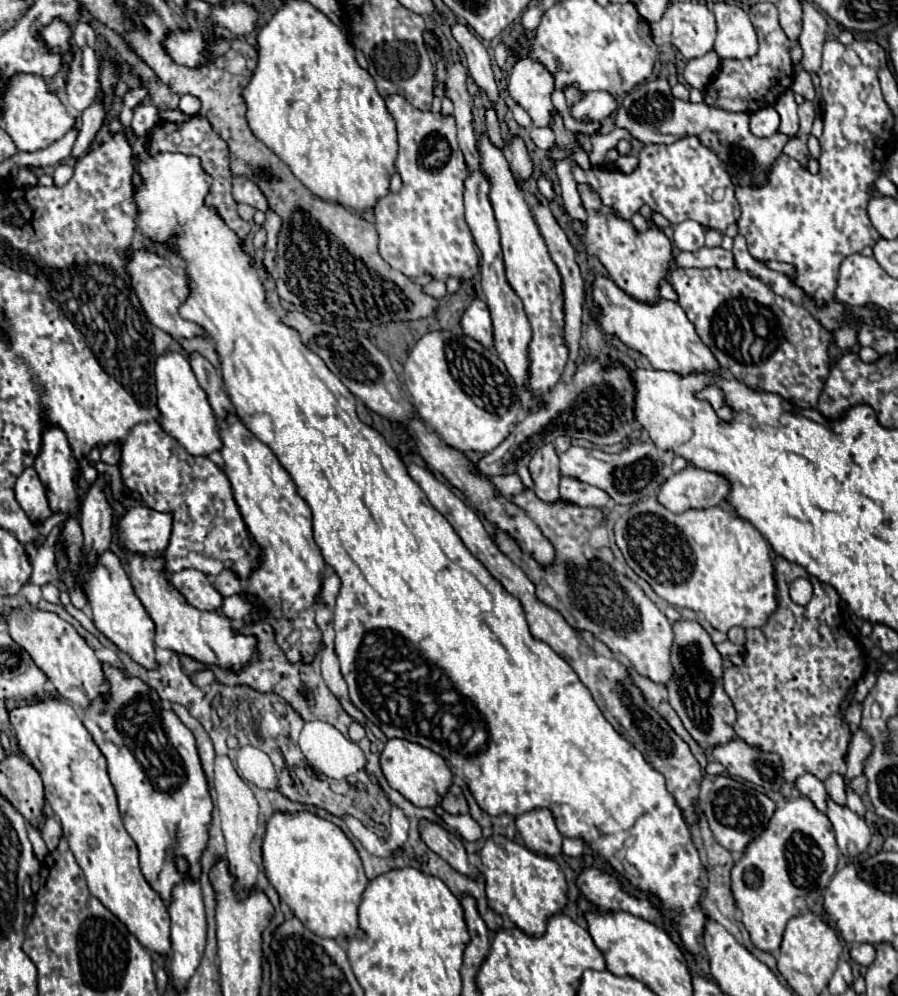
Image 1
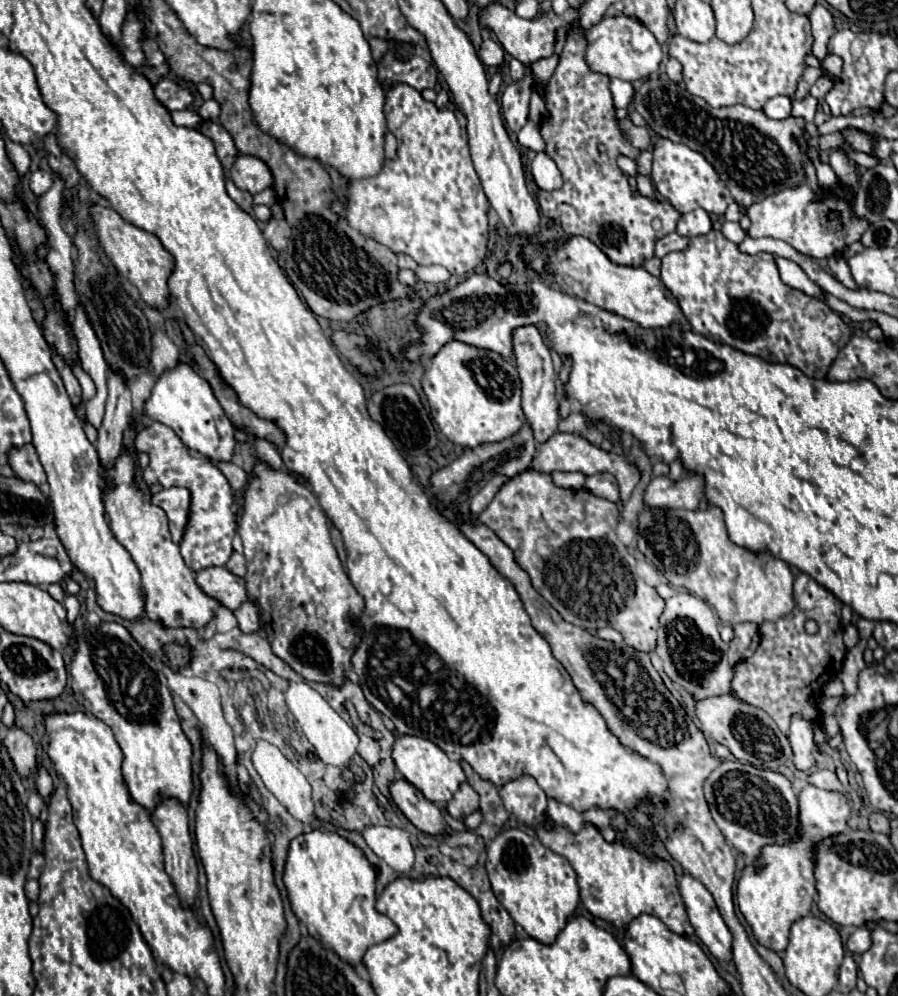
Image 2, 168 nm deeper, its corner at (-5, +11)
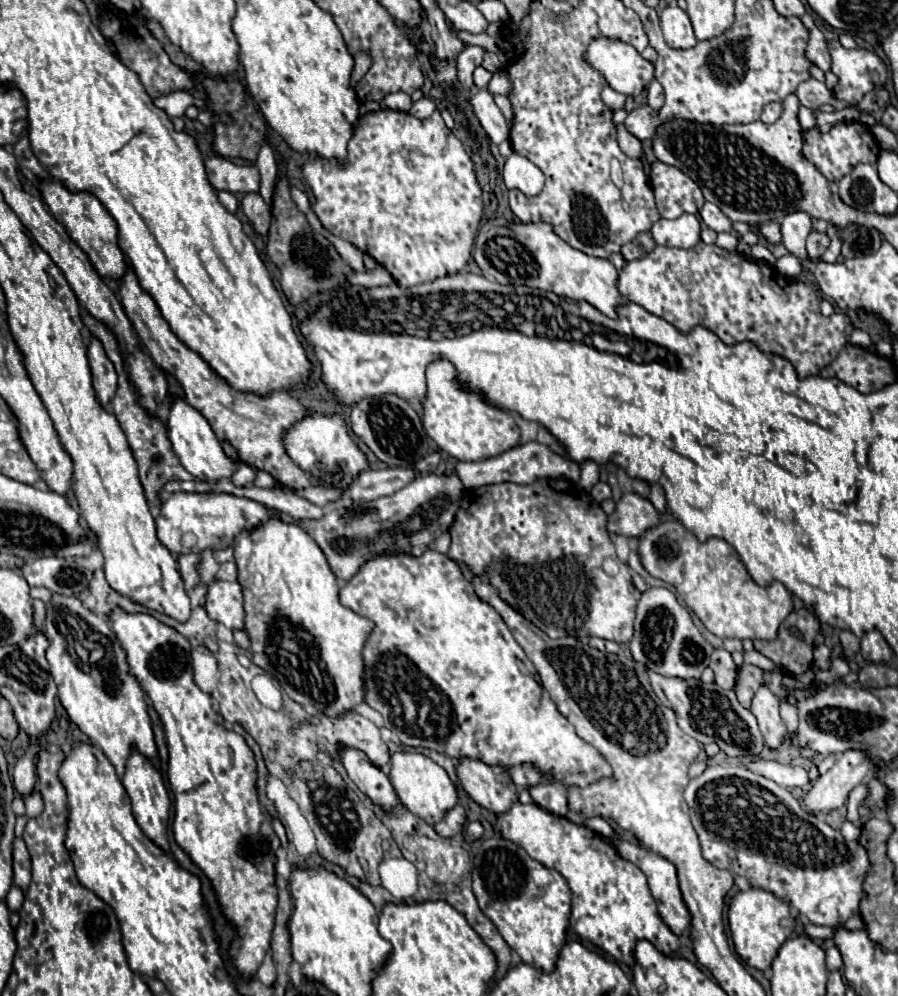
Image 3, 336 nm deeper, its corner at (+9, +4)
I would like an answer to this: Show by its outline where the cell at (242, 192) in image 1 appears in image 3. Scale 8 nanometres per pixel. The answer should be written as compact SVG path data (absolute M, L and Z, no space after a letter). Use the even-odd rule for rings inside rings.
M210 156L206 160L206 174L216 190L228 192L258 192L260 174L254 166L236 166L226 158Z

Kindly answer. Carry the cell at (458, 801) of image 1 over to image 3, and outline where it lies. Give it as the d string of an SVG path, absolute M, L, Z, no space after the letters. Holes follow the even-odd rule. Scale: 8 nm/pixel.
M458 804L454 810L450 810L450 812L444 816L442 822L438 822L438 824L434 826L434 830L436 830L442 838L452 838L452 836L456 836L456 834L462 832L464 824L466 824L466 812L464 812L464 808Z

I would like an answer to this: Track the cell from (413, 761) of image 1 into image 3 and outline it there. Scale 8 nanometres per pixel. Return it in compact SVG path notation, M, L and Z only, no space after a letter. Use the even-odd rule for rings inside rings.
M396 752L392 754L392 770L390 770L390 782L400 798L400 802L418 818L422 818L426 824L434 826L446 812L450 812L458 804L458 792L452 780L448 778L446 770L440 768L436 762L432 762L424 754L416 752Z

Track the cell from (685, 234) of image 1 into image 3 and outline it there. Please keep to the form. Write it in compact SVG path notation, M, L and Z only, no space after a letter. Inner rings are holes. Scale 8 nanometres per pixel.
M682 214L676 220L660 218L650 228L652 240L660 246L692 248L700 242L700 220L694 214Z

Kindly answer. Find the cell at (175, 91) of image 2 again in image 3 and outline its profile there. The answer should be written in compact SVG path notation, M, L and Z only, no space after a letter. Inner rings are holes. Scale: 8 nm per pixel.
M172 92L168 96L156 98L154 104L158 108L162 108L170 118L174 118L174 116L184 116L184 110L188 106L194 106L194 104L196 104L196 108L204 110L206 108L206 98L196 98L196 96L188 94L188 92Z

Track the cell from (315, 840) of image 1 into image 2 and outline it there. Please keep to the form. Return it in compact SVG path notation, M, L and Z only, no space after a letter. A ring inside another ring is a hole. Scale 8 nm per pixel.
M312 829L306 835L294 837L284 865L284 885L292 911L306 923L308 933L352 965L362 961L370 945L386 941L396 933L396 925L374 907L374 867L352 841L338 833Z

